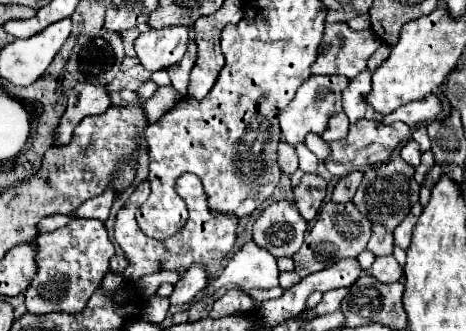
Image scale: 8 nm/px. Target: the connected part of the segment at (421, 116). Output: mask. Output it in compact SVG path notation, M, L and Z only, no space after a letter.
M429 93L427 97L423 97L421 101L413 101L411 105L403 105L399 109L395 109L395 113L387 115L387 117L379 117L379 113L375 113L373 117L383 121L383 123L395 123L395 121L403 121L407 125L419 125L419 123L431 123L437 121L441 117L441 99L435 93Z

